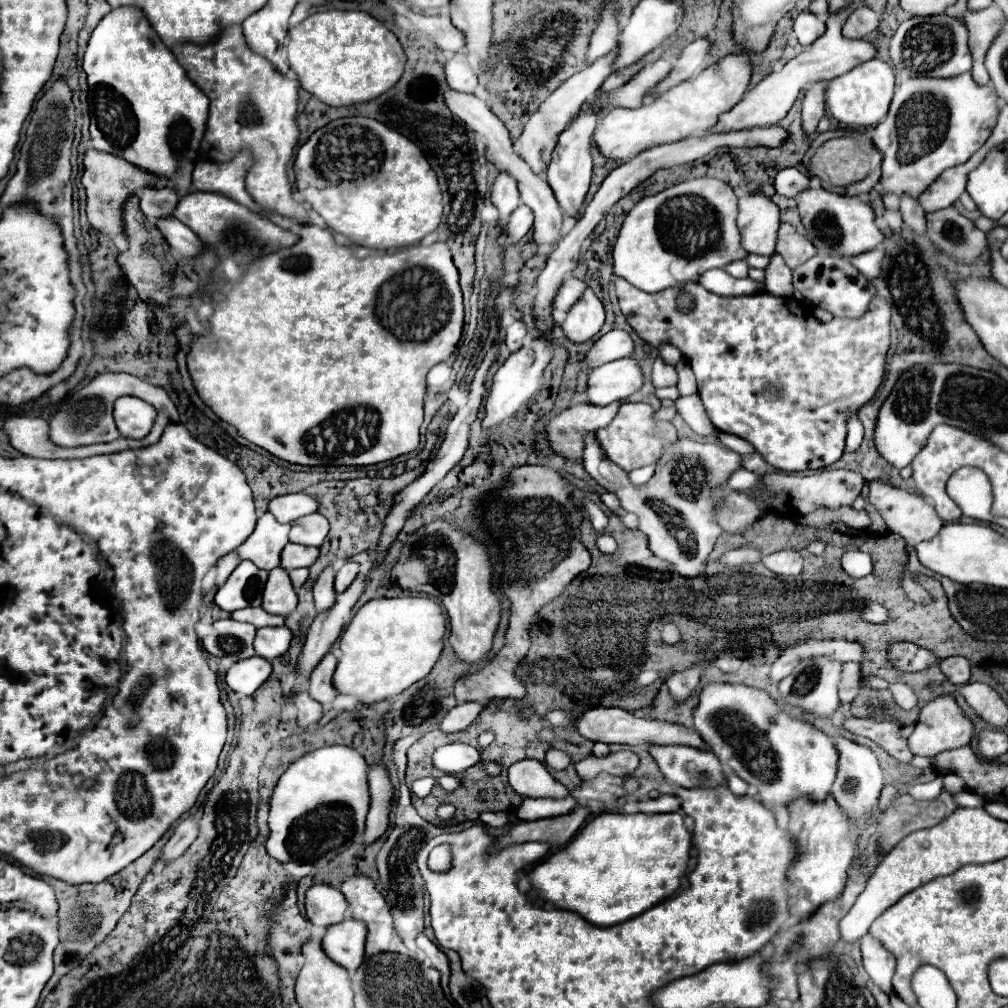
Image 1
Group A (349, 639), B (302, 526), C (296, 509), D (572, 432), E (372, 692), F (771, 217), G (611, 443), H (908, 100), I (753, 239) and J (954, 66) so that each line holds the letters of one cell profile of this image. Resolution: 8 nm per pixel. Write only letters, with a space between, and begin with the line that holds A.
A E
B
C
D
F I
G
H
J

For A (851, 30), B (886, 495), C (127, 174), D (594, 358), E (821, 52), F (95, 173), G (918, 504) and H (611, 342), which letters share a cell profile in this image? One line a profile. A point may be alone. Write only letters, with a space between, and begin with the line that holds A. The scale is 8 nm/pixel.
A
B G
C F
D H
E

